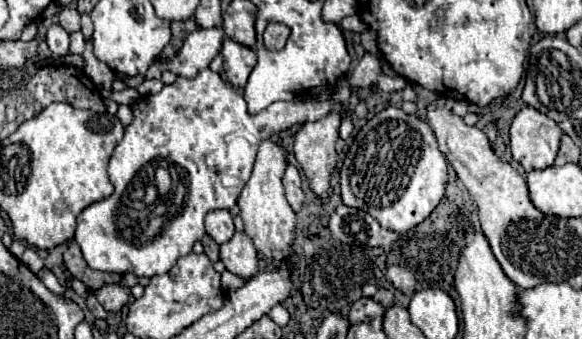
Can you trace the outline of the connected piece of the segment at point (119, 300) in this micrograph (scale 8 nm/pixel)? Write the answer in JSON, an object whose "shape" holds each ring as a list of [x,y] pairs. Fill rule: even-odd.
{"shape":[[[111,284],[111,286],[101,286],[97,292],[95,292],[95,298],[101,300],[103,308],[109,310],[109,312],[119,312],[125,304],[127,304],[127,290],[119,284]]]}

